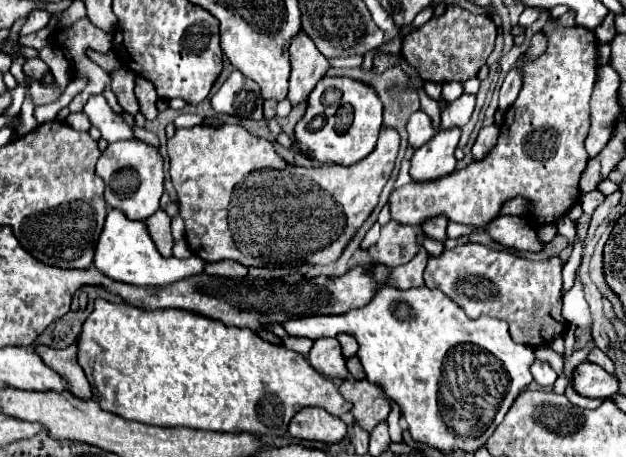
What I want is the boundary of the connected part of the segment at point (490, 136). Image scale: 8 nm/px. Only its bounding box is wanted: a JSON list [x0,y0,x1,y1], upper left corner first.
[472,125,498,159]

